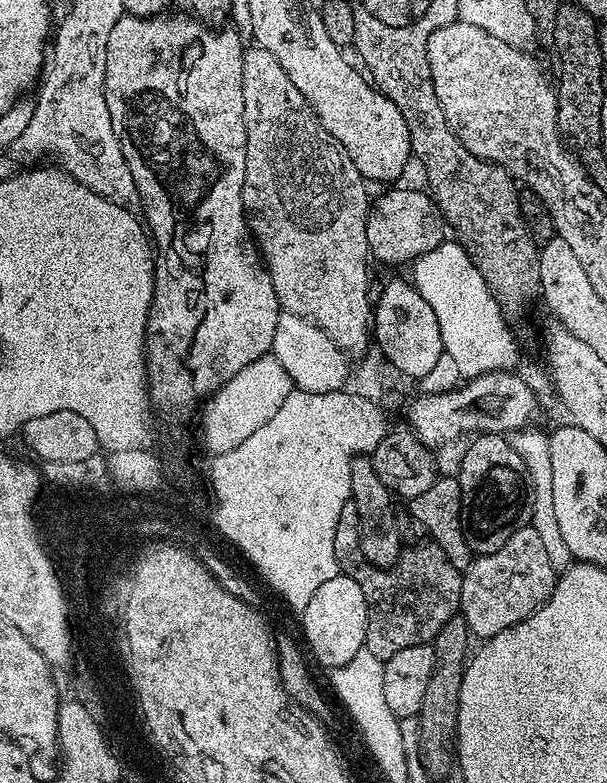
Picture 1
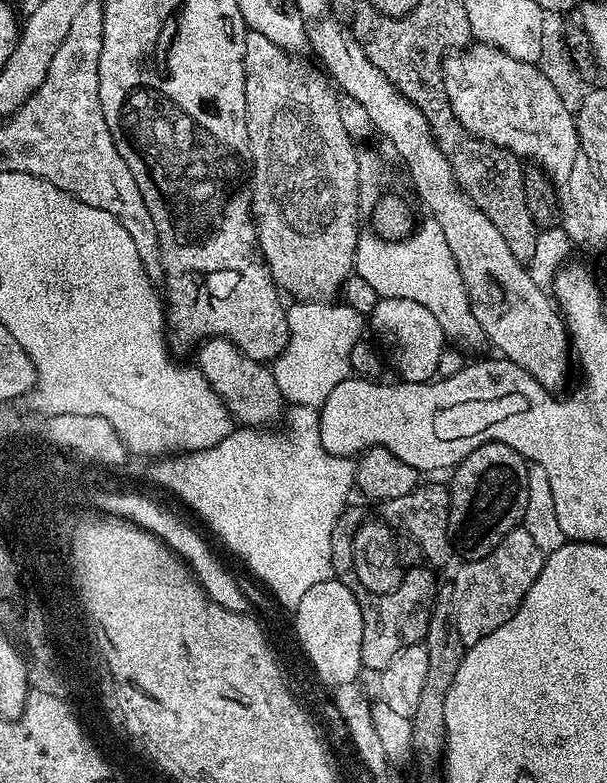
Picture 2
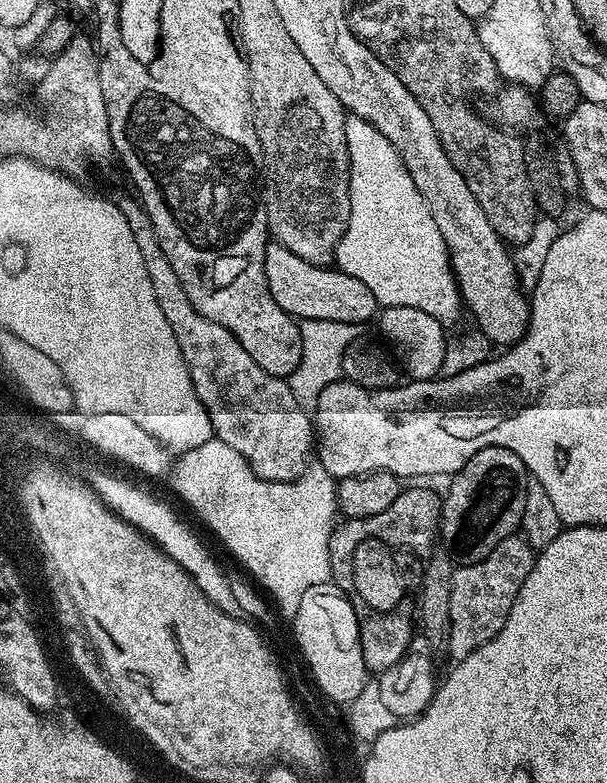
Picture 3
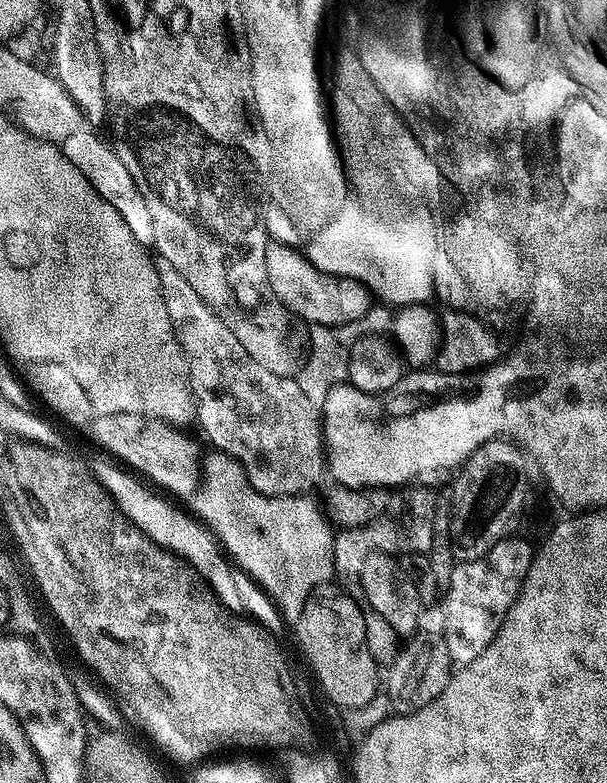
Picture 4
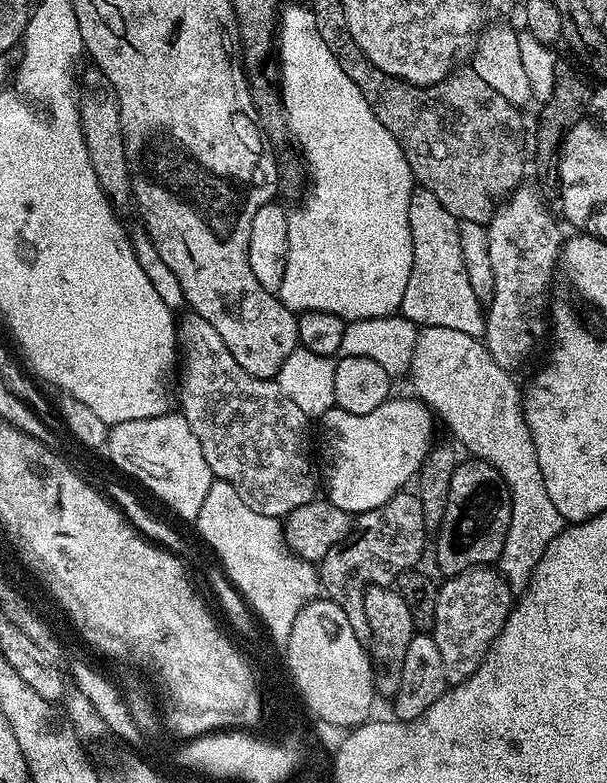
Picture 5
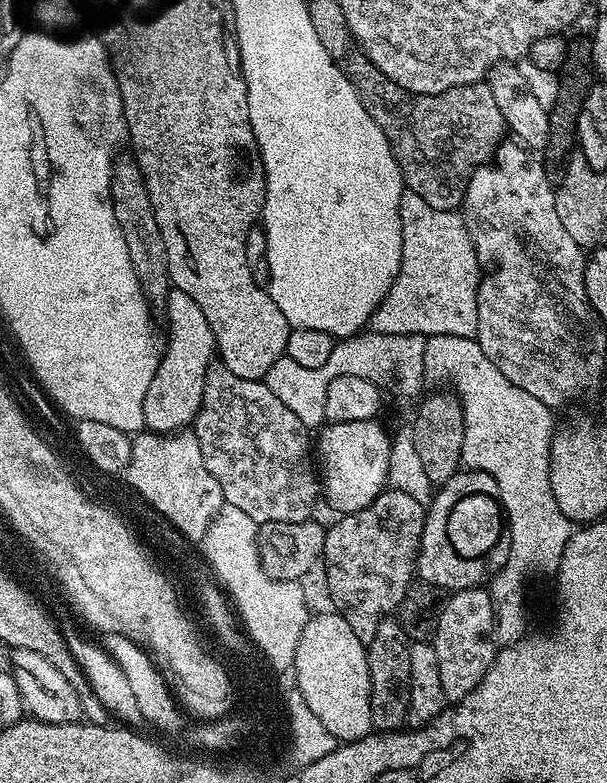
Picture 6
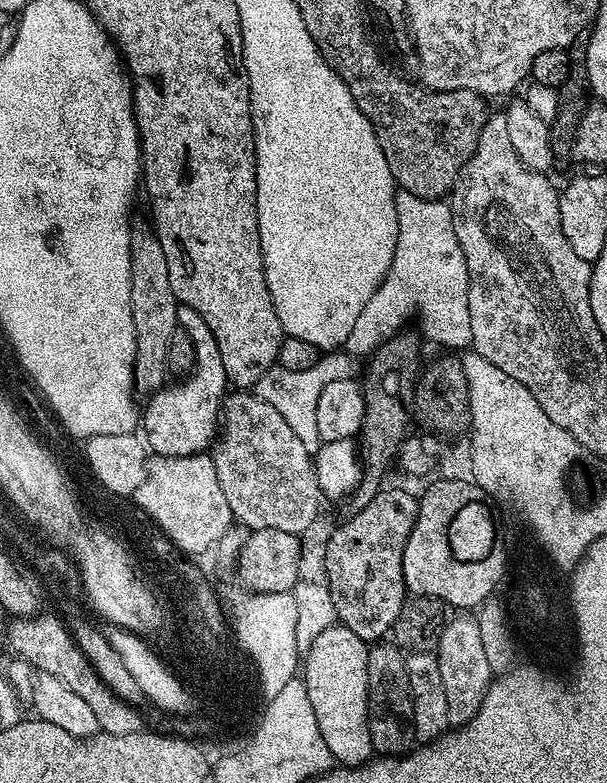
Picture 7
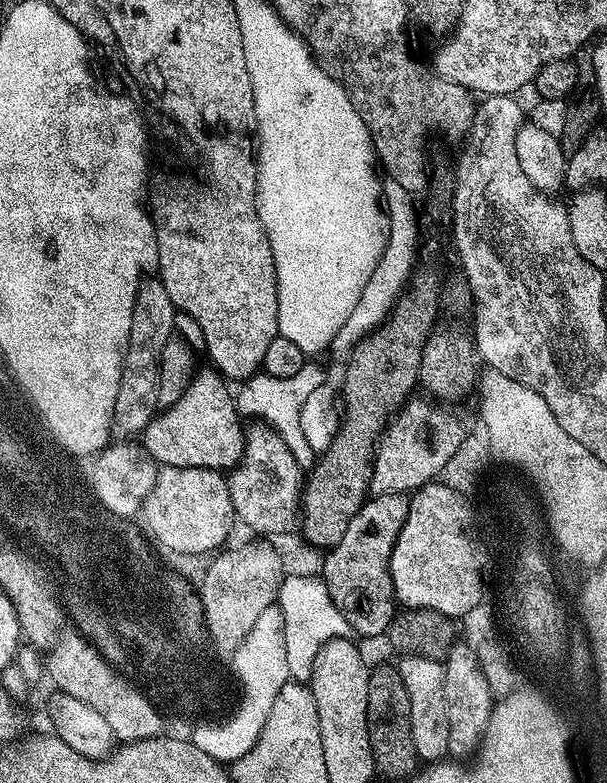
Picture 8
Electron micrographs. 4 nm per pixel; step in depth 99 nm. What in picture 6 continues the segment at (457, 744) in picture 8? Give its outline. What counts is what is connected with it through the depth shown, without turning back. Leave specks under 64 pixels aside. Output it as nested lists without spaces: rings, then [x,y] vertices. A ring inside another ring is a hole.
[[[487,587],[463,588],[447,598],[448,601],[443,601],[436,639],[431,641],[431,645],[438,654],[438,675],[442,677],[445,701],[458,702],[479,686],[496,657],[498,648],[493,640],[496,615],[492,593]]]

